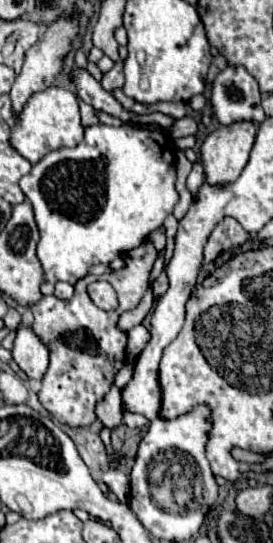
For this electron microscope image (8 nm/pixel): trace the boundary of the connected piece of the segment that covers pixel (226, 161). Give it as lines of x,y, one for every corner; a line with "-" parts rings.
235,122
211,132
201,146
201,164
209,184
235,182
249,162
257,136
255,122

